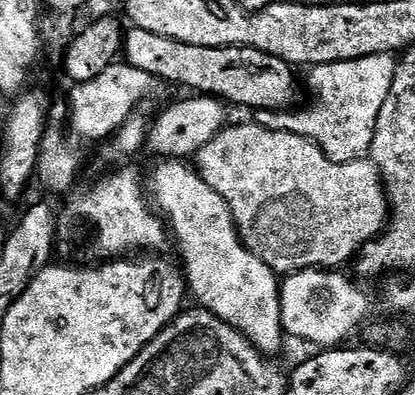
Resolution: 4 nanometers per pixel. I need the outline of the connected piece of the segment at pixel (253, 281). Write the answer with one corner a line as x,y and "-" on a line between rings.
164,160
159,165
152,178
155,205
166,215
175,241
176,238
180,241
180,250
184,253
182,266
191,293
196,293
200,301
197,303
235,330
247,334
261,351
276,356
286,339
280,307
281,279
248,249
226,200
206,184
199,172
184,160

